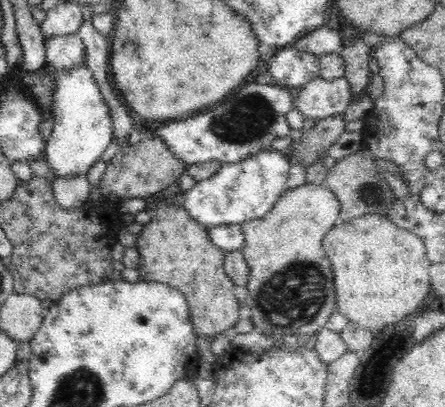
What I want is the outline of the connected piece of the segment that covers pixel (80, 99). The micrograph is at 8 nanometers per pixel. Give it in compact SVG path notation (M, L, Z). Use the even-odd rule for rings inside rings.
M46 64L43 69L46 69L46 79L54 79L56 85L52 100L54 106L50 111L54 118L53 131L45 148L48 167L58 178L70 180L74 176L84 176L102 159L104 150L115 137L110 109L102 99L92 71L88 67L62 70Z

